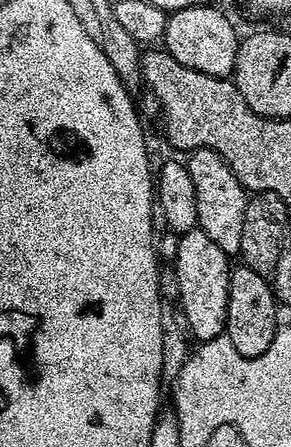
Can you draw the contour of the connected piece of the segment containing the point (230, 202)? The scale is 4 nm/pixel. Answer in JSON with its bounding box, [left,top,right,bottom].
[187,148,249,258]

